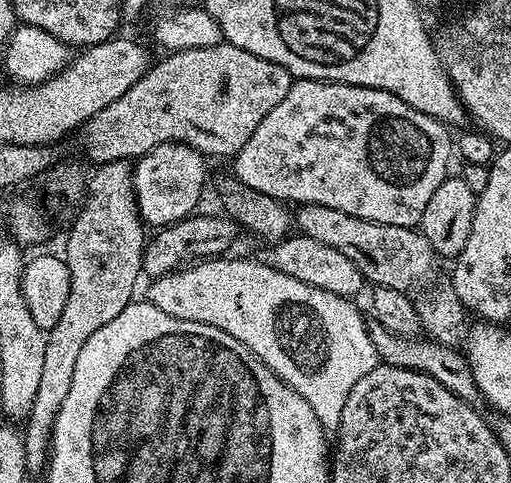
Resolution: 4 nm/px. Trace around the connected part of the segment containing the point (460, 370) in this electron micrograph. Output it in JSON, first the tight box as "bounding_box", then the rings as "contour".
{"bounding_box":[368,319,486,410],"contour":[[[375,319],[368,321],[368,334],[376,348],[376,356],[383,364],[430,375],[438,379],[438,383],[442,383],[446,391],[458,395],[458,399],[462,399],[470,407],[478,410],[485,408],[486,402],[482,391],[478,391],[478,383],[474,383],[472,366],[469,365],[467,356],[459,348],[443,345],[431,339],[420,341],[419,336],[398,337],[395,333],[386,331],[386,327],[382,327],[382,323],[378,323]]]}

